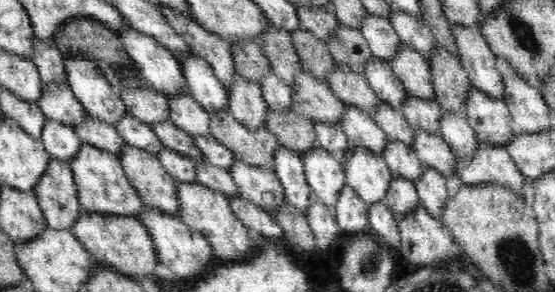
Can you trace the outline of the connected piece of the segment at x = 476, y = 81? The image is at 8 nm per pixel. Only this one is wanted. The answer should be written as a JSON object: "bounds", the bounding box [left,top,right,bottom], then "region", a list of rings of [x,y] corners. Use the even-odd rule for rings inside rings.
{"bounds":[451,24,505,99],"region":[[[452,24],[451,33],[459,49],[459,59],[472,86],[497,99],[505,98],[500,58],[490,49],[479,28]]]}

